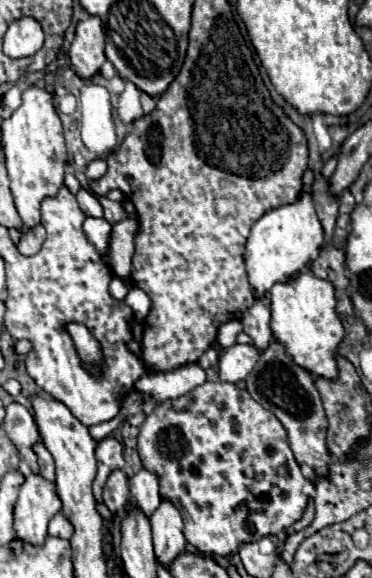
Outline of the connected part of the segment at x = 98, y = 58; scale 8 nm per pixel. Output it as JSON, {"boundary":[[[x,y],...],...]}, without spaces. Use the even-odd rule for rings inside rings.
{"boundary":[[[87,16],[77,24],[77,34],[71,44],[69,58],[79,78],[91,80],[95,74],[99,74],[105,62],[105,36],[97,16]]]}

